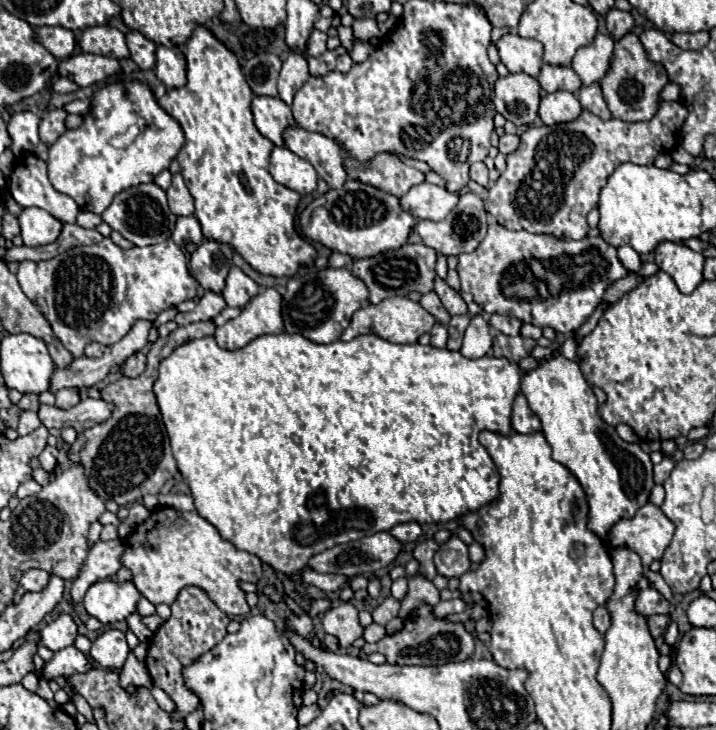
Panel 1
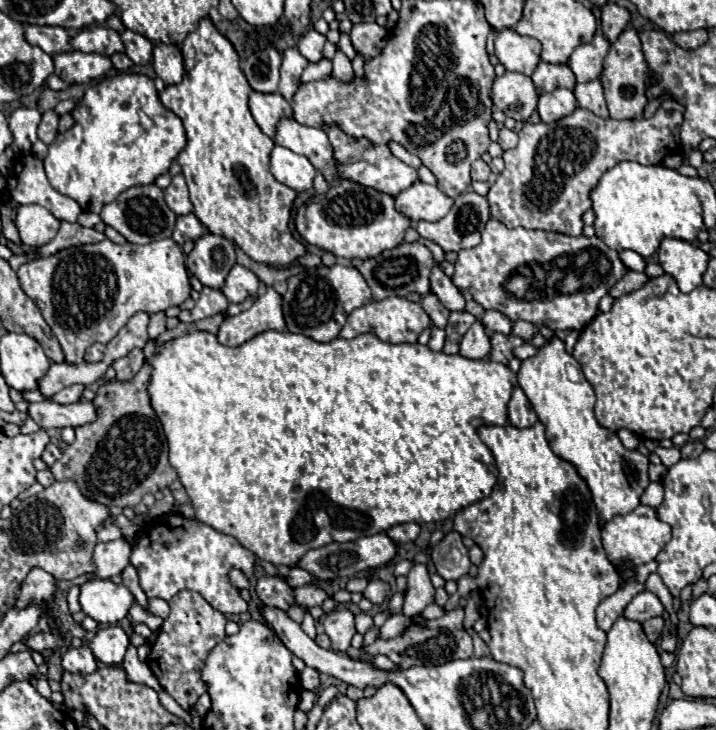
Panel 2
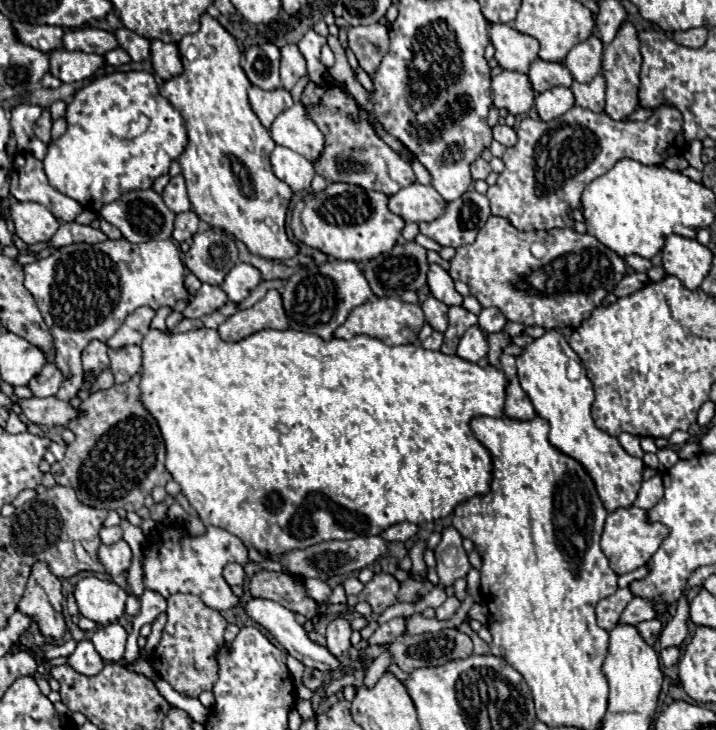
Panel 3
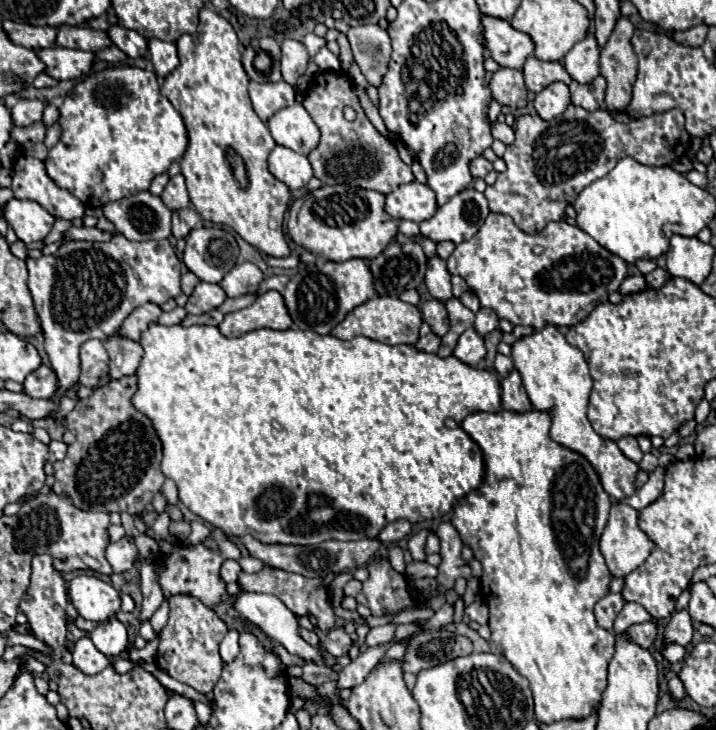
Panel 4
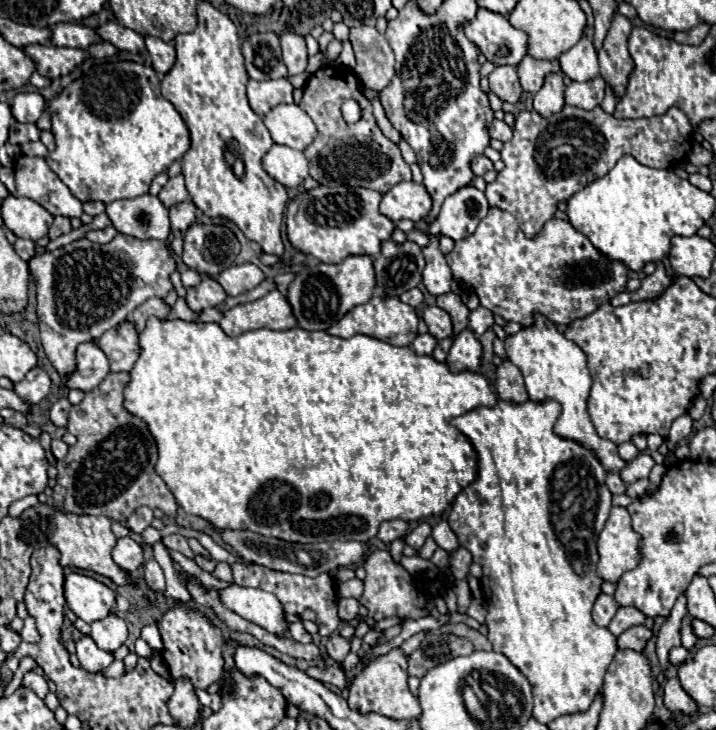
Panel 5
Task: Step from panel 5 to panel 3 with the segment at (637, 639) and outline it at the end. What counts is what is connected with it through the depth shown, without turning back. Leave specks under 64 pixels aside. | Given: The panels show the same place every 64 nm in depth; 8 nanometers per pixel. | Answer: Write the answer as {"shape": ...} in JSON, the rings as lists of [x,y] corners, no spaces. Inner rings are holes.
{"shape":[[[654,618],[654,620],[648,620],[648,622],[640,622],[640,624],[636,624],[636,628],[638,628],[640,636],[652,646],[652,644],[658,640],[658,636],[660,636],[662,622],[660,622],[658,618]]]}

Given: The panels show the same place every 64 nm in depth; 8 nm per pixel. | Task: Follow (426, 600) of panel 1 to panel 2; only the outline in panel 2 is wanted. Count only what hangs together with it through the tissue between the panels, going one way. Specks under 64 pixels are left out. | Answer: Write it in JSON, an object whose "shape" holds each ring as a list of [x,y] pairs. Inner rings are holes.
{"shape":[[[418,564],[414,566],[410,572],[408,572],[408,588],[406,588],[406,594],[404,594],[404,606],[402,606],[402,614],[406,618],[412,618],[416,614],[420,614],[428,604],[434,602],[434,586],[430,582],[430,576],[428,576],[428,570],[424,564]]]}

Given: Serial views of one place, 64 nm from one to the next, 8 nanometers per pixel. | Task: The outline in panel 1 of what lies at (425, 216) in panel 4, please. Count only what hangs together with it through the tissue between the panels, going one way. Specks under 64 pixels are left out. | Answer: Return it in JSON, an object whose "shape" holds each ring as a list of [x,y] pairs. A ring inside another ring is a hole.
{"shape":[[[422,182],[412,186],[402,198],[400,204],[416,218],[428,220],[444,220],[448,212],[458,204],[458,194],[448,192],[446,188]]]}

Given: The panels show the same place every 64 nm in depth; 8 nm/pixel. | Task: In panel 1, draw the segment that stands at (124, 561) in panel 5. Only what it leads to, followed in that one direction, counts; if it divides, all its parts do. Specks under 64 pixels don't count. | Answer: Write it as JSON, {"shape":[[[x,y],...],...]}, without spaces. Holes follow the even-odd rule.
{"shape":[[[108,540],[108,542],[96,542],[92,550],[88,552],[84,564],[80,566],[78,576],[72,582],[72,600],[78,604],[84,598],[84,592],[94,582],[106,580],[116,574],[120,564],[120,554],[124,552],[122,540]]]}

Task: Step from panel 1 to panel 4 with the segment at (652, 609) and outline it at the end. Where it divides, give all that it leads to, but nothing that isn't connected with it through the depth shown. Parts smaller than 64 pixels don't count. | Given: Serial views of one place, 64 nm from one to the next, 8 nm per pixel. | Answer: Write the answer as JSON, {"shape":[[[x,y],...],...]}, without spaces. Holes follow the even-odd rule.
{"shape":[[[628,602],[622,608],[622,612],[618,614],[618,618],[614,620],[614,632],[624,632],[632,624],[640,624],[640,622],[648,622],[648,620],[652,620],[652,616],[648,616],[648,612],[644,612],[644,608],[640,608],[640,604]]]}

